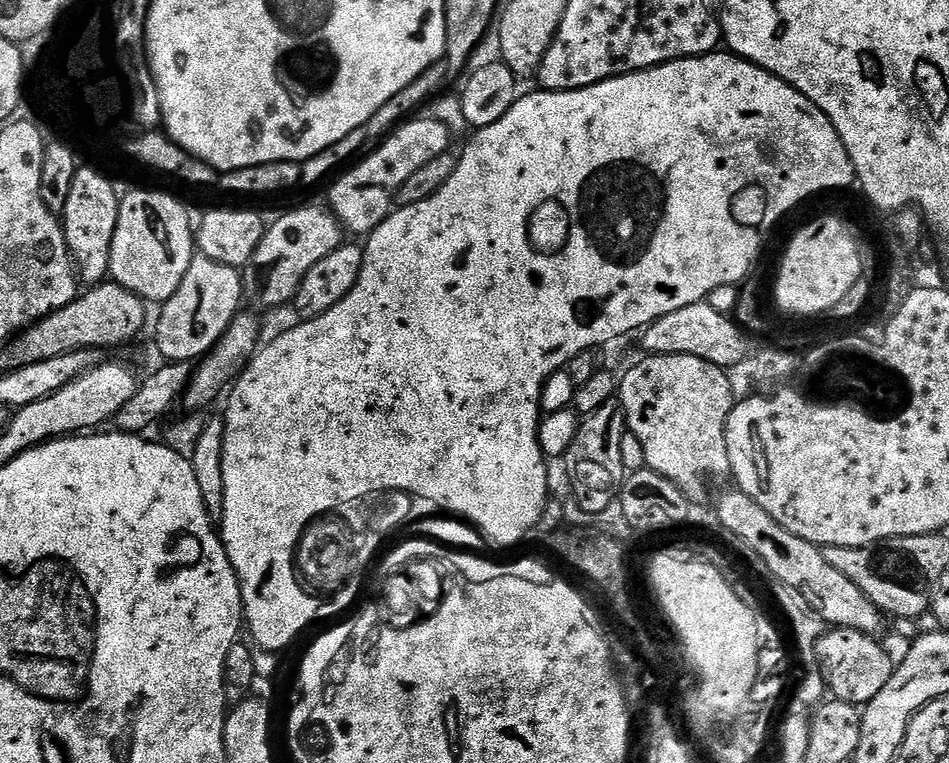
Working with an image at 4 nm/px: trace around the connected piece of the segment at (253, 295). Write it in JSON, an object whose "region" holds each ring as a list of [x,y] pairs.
{"region":[[[327,207],[296,208],[278,217],[273,224],[271,221],[258,250],[254,250],[252,260],[242,272],[247,303],[256,308],[280,308],[287,300],[288,303],[295,301],[302,278],[306,278],[326,254],[338,250],[345,236],[339,220]]]}

